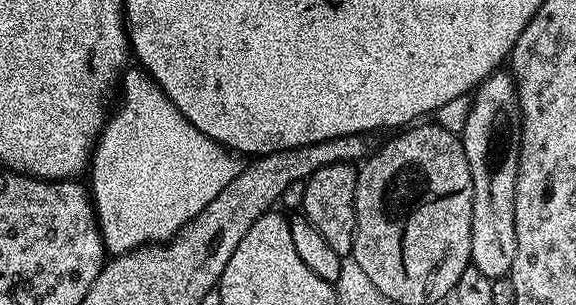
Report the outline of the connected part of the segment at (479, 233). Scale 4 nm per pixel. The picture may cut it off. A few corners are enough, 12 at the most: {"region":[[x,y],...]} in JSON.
{"region":[[507,71],[474,90],[461,132],[470,264],[510,274],[517,98]]}

